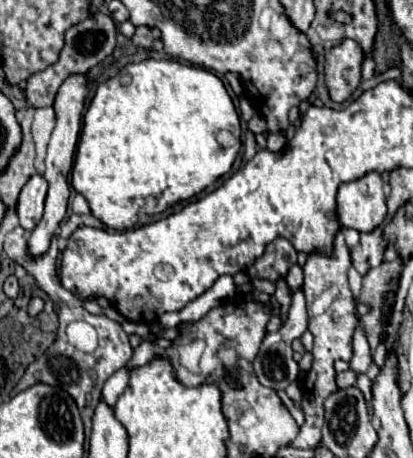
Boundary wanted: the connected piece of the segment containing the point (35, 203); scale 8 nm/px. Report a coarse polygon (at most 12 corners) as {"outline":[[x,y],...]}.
{"outline":[[33,174],[17,202],[19,224],[33,230],[41,220],[47,182]]}

